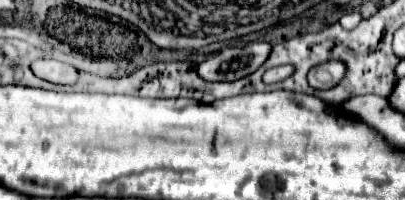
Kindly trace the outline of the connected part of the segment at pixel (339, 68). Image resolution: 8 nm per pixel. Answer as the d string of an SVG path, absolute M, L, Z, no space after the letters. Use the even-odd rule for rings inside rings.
M331 60L331 62L325 62L321 66L315 66L311 72L309 72L309 84L313 88L331 88L335 86L345 74L345 64L343 62L337 62L337 60Z

